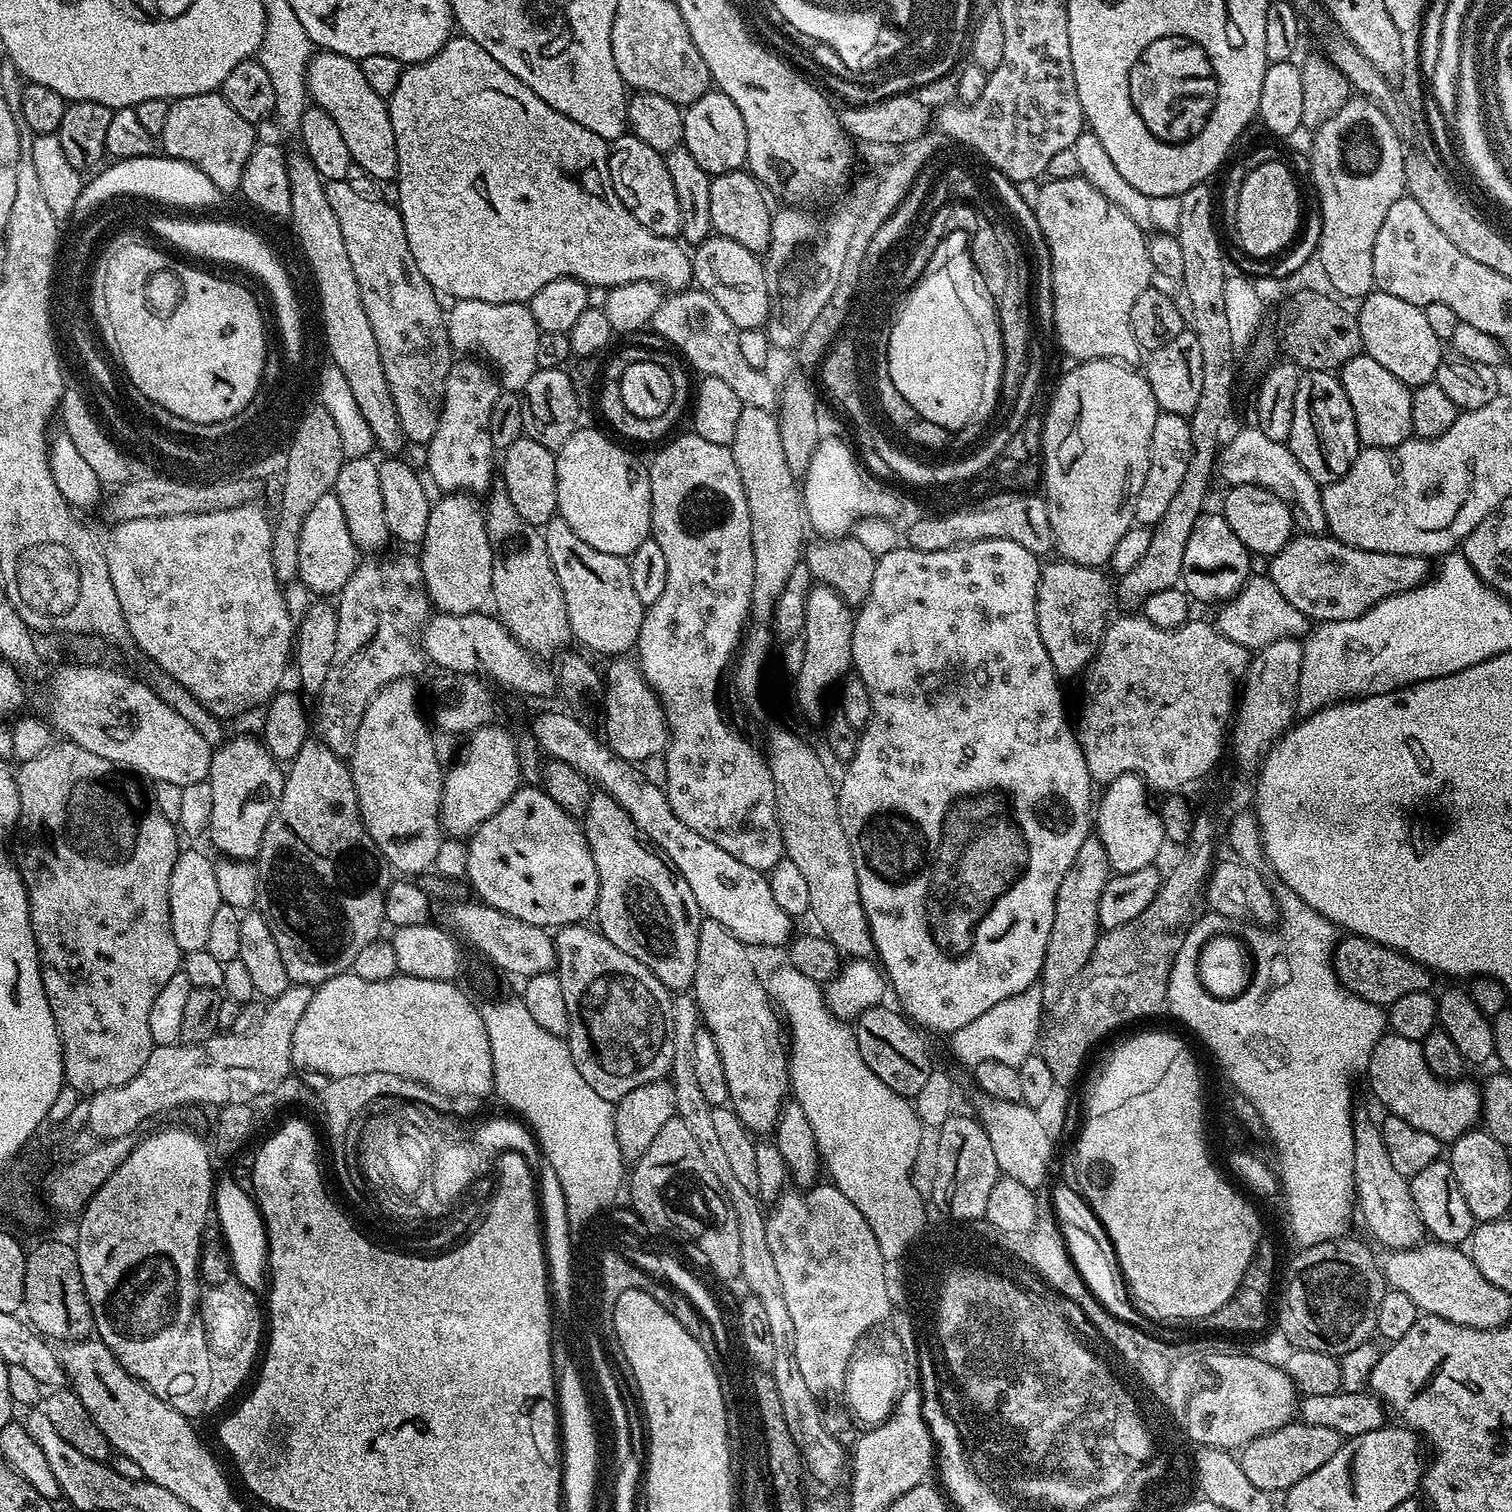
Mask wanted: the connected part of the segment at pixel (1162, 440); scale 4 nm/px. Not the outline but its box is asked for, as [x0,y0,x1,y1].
[1135,411,1192,526]

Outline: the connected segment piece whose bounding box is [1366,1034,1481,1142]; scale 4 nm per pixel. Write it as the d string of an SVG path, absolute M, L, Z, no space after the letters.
M1385 1034L1374 1046L1372 1057L1366 1069L1368 1084L1374 1095L1380 1099L1385 1113L1434 1134L1441 1142L1451 1142L1471 1132L1481 1119L1481 1089L1465 1078L1451 1082L1439 1080L1426 1066L1426 1058L1420 1049L1419 1040Z

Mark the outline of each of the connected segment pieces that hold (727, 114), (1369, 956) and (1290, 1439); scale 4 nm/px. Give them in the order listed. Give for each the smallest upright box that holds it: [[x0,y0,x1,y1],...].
[[684,90,748,176],[1331,935,1433,1008],[1238,1422,1341,1494]]

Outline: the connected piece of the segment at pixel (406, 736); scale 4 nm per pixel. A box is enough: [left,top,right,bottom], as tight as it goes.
[350,678,442,874]

